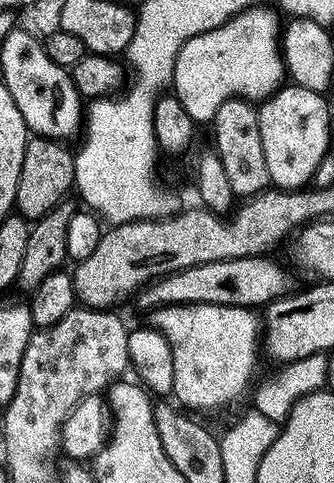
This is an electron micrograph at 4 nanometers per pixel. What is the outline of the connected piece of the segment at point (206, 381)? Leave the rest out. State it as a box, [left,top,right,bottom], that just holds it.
[151,304,262,412]

